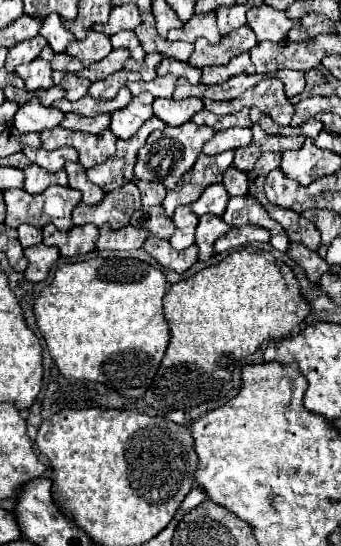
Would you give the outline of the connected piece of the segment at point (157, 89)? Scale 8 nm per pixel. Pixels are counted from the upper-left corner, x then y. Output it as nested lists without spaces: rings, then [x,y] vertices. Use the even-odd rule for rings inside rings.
[[[156,76],[152,82],[138,82],[140,90],[150,92],[154,98],[172,98],[176,78],[174,76]]]

